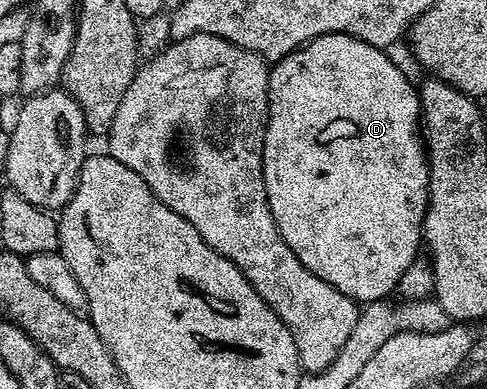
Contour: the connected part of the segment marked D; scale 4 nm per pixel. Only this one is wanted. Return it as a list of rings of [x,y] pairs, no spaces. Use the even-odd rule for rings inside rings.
[[[334,33],[311,39],[283,59],[275,60],[268,73],[268,128],[264,134],[262,169],[270,213],[274,213],[278,233],[282,233],[286,245],[294,249],[294,257],[298,257],[310,273],[322,277],[322,281],[334,285],[334,289],[360,305],[387,300],[391,296],[388,294],[396,291],[402,273],[406,273],[406,269],[410,269],[412,262],[421,254],[424,215],[428,212],[428,156],[421,135],[420,96],[414,83],[412,87],[403,69],[388,54],[387,50],[355,39],[352,35]]]

